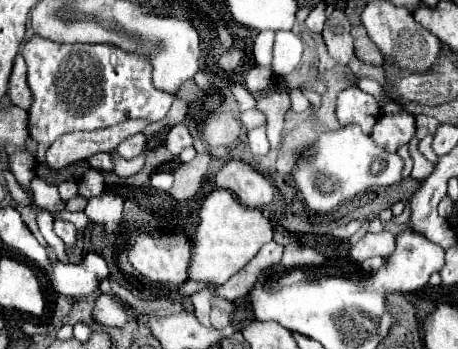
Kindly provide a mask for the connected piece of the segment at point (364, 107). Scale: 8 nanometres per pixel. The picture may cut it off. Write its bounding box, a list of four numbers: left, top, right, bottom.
[336,87,378,135]

